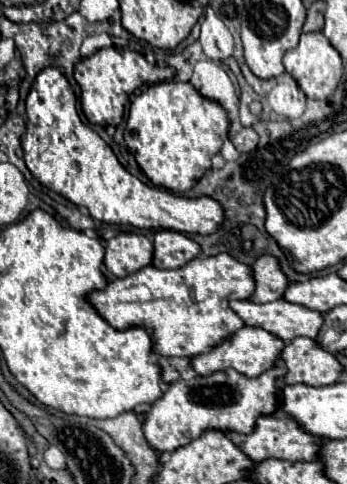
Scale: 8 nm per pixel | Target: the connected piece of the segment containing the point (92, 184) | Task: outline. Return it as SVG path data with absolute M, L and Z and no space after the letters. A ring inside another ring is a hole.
M45 67L35 77L25 109L27 131L21 145L29 171L41 185L67 197L75 205L87 207L93 219L139 229L171 229L199 235L211 235L223 227L225 209L213 197L179 197L171 191L149 187L127 173L113 149L81 121L75 93L57 67Z

